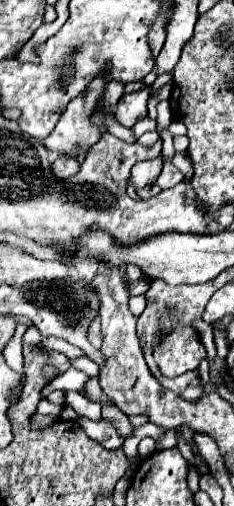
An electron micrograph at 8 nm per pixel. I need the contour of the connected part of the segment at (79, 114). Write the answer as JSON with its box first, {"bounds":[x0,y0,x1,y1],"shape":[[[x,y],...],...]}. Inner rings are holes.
{"bounds":[42,76,106,154],"shape":[[[98,76],[87,87],[86,95],[83,93],[78,98],[70,100],[56,128],[42,140],[48,150],[56,150],[64,154],[64,152],[70,152],[76,144],[80,144],[82,146],[80,154],[84,154],[100,138],[104,130],[92,126],[88,118],[98,108],[98,102],[102,100],[102,94],[104,94],[104,86],[106,82],[102,80],[102,76]]]}

